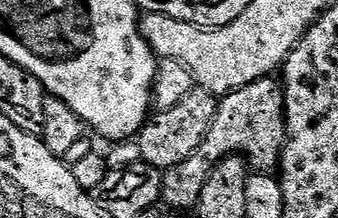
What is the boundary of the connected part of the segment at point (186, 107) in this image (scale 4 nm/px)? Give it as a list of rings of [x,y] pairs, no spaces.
[[[193,87],[190,95],[186,95],[182,103],[170,107],[170,111],[159,111],[149,116],[138,134],[141,162],[163,171],[178,167],[178,163],[190,159],[190,155],[198,151],[202,139],[206,139],[206,131],[210,131],[210,123],[214,123],[217,104],[217,94]]]

